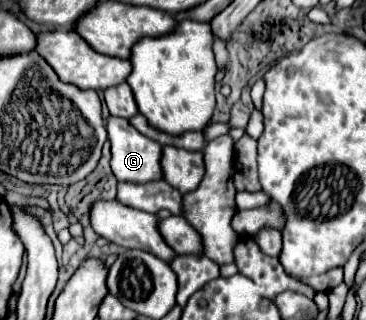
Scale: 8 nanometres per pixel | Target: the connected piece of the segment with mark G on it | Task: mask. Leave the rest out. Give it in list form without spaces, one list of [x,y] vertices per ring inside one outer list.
[[[109,116],[107,132],[109,132],[109,142],[111,142],[111,154],[113,154],[111,170],[119,182],[145,184],[145,182],[157,182],[163,178],[163,170],[161,170],[163,146],[159,142],[143,136],[127,120],[121,120],[115,116]]]

